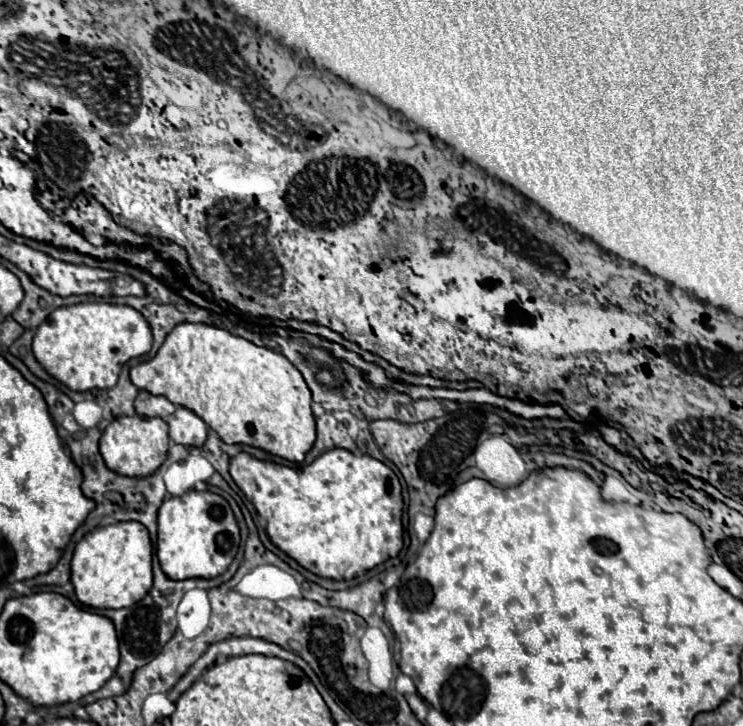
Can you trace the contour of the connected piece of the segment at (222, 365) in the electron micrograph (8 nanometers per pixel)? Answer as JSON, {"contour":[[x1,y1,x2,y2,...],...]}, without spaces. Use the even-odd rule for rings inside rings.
{"contour":[[177,324,151,360,131,368,133,384,193,410,227,444,249,444,303,462,315,440,311,392,299,370,277,352,209,324]]}

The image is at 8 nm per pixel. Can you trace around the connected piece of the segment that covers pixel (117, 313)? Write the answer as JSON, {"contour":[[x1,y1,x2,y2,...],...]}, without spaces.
{"contour":[[81,302,57,308,47,316,33,336,33,354,53,378,71,390,85,392,91,388,113,388,121,366,133,356,147,354,151,344,151,328,135,308,107,302]]}

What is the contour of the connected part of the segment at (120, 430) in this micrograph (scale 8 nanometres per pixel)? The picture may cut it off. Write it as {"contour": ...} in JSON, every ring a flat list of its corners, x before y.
{"contour":[[119,416,105,430,99,440,101,456,109,470,123,476,149,476,153,474,167,458,169,434,167,422,163,418,143,418,143,416]]}

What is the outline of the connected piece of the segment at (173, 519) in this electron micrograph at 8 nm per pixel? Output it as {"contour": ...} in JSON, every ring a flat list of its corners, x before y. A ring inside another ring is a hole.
{"contour":[[185,492,183,496,171,496,165,498,159,506,159,536,157,536,157,556,163,572,173,580,185,580,185,578,213,578,227,570,227,566,233,562,239,548,239,526,233,516,231,506,227,500,215,492]]}

